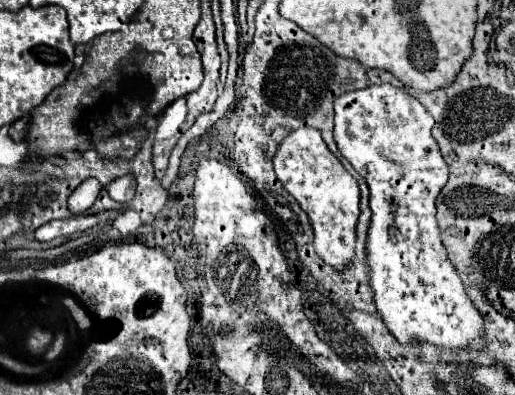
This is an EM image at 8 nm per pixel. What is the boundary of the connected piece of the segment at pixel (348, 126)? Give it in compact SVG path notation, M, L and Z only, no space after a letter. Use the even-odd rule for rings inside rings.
M374 84L374 86L368 86L364 90L344 92L340 98L336 98L336 104L334 104L334 140L336 140L336 146L338 146L340 154L356 168L356 172L366 178L368 188L370 188L372 218L370 218L368 238L366 238L366 266L370 270L368 272L368 278L370 278L368 284L370 284L370 290L374 294L376 310L382 316L386 328L390 330L390 334L402 346L412 346L412 344L418 342L418 344L434 344L438 350L450 350L450 348L456 348L456 350L484 350L488 346L488 342L486 342L486 326L484 326L482 314L476 310L474 302L468 298L466 286L462 284L454 264L448 260L448 252L446 252L446 248L442 244L440 228L438 228L438 222L436 222L436 206L434 206L434 202L436 202L440 190L446 186L450 172L448 172L448 164L444 162L444 158L440 154L438 142L432 138L432 126L434 126L434 120L426 112L426 108L412 94L408 94L402 88L396 88L392 84Z

